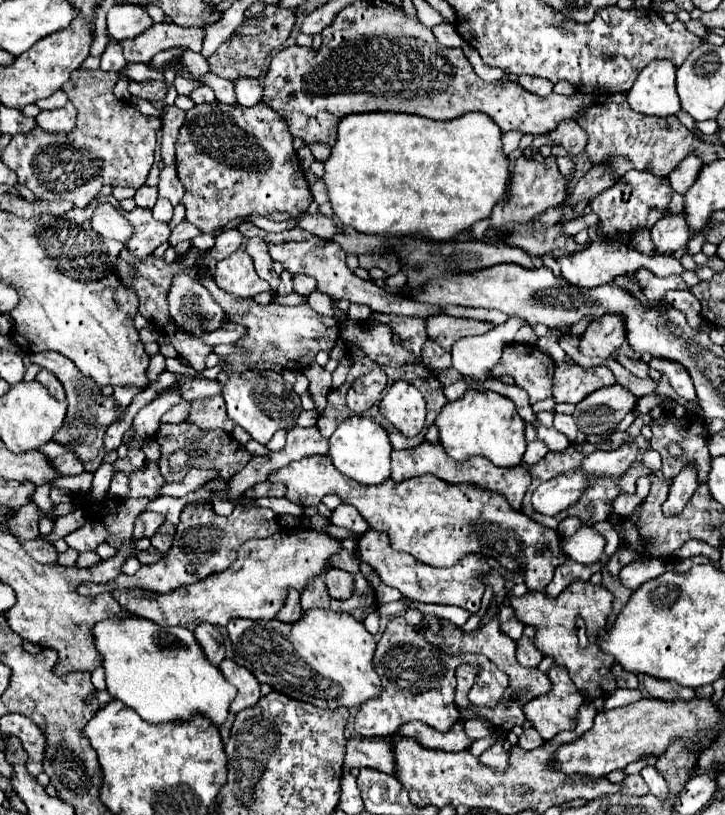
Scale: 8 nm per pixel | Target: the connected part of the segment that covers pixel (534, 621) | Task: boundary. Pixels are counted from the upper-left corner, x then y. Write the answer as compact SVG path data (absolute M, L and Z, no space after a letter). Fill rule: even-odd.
M576 579L572 581L566 591L562 591L558 597L548 597L544 591L530 591L522 597L510 597L510 607L514 609L514 615L520 623L532 625L536 629L536 649L542 651L542 655L554 657L554 663L566 667L570 679L578 687L578 691L586 699L594 699L602 695L608 695L616 691L616 681L610 673L610 665L614 663L614 657L602 653L596 645L596 635L600 629L604 629L606 619L612 611L612 593L602 585L592 585L590 581ZM576 619L584 619L590 645L582 649L578 645L578 633L576 633Z

